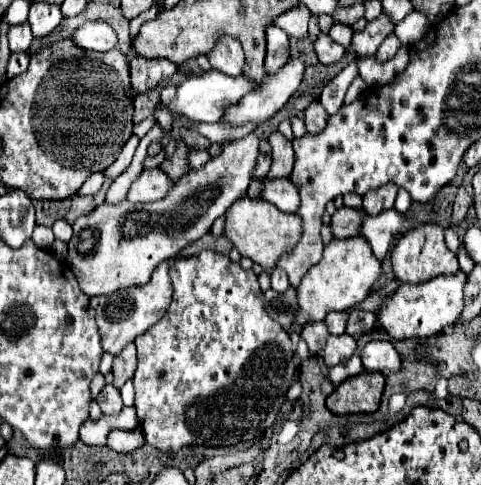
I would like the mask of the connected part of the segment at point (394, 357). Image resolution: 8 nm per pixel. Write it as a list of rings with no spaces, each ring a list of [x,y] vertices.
[[[371,341],[359,351],[367,371],[383,373],[385,377],[401,369],[401,355],[389,341]]]

